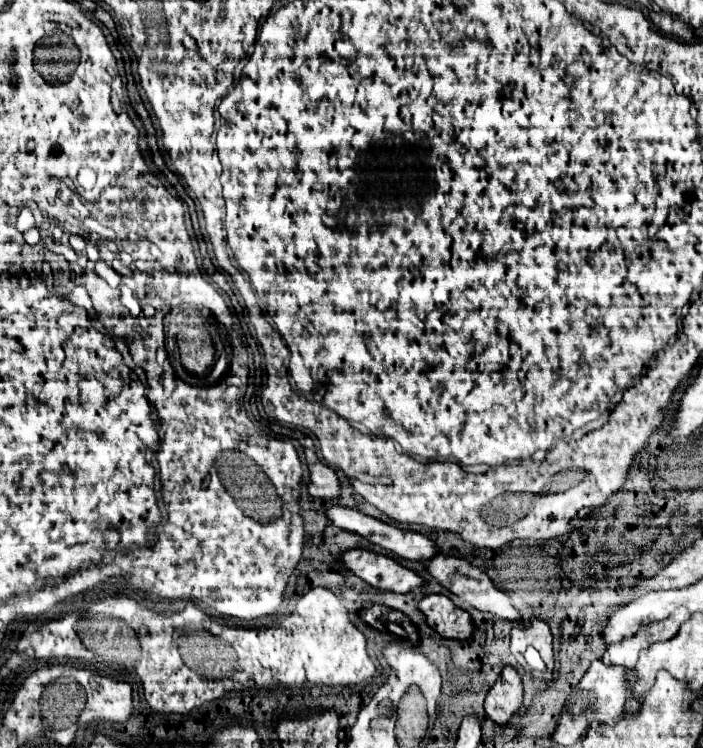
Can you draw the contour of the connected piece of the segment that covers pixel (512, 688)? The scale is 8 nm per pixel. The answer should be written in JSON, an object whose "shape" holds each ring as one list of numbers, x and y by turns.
{"shape":[[506,666,498,676,496,684,488,690,484,710,496,724,506,724,522,704,522,682,520,674]]}

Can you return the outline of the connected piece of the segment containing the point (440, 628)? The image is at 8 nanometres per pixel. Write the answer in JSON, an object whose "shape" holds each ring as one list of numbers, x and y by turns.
{"shape":[[428,594,418,602,418,610,426,616,426,622,440,636,464,642,472,636,472,622,468,612,454,606,450,598,442,594]]}

